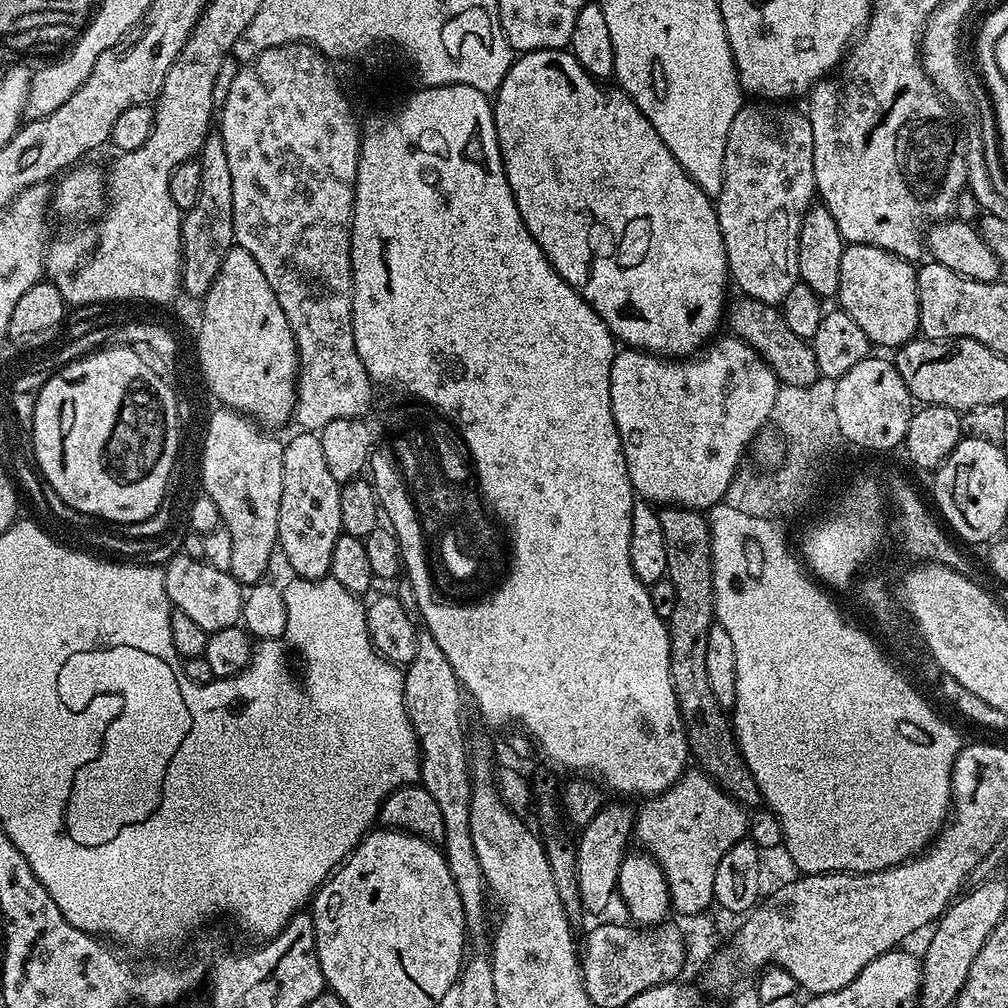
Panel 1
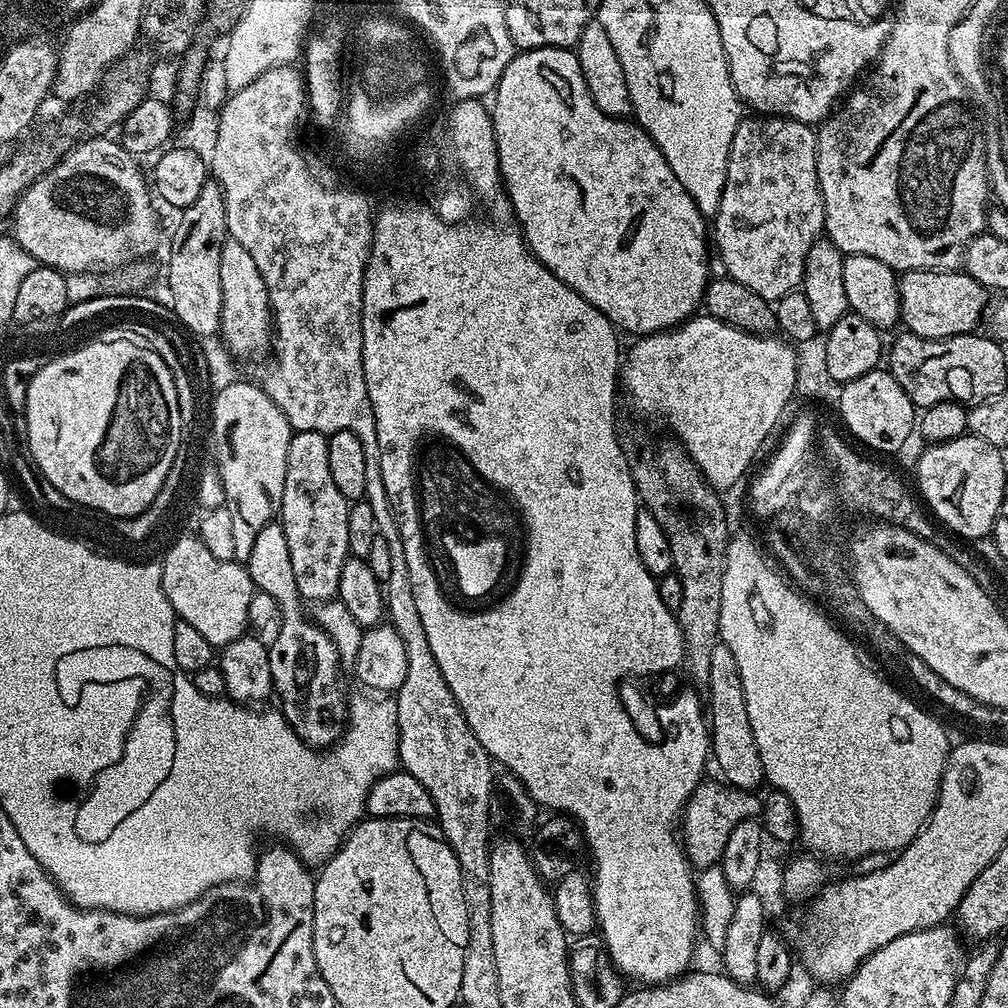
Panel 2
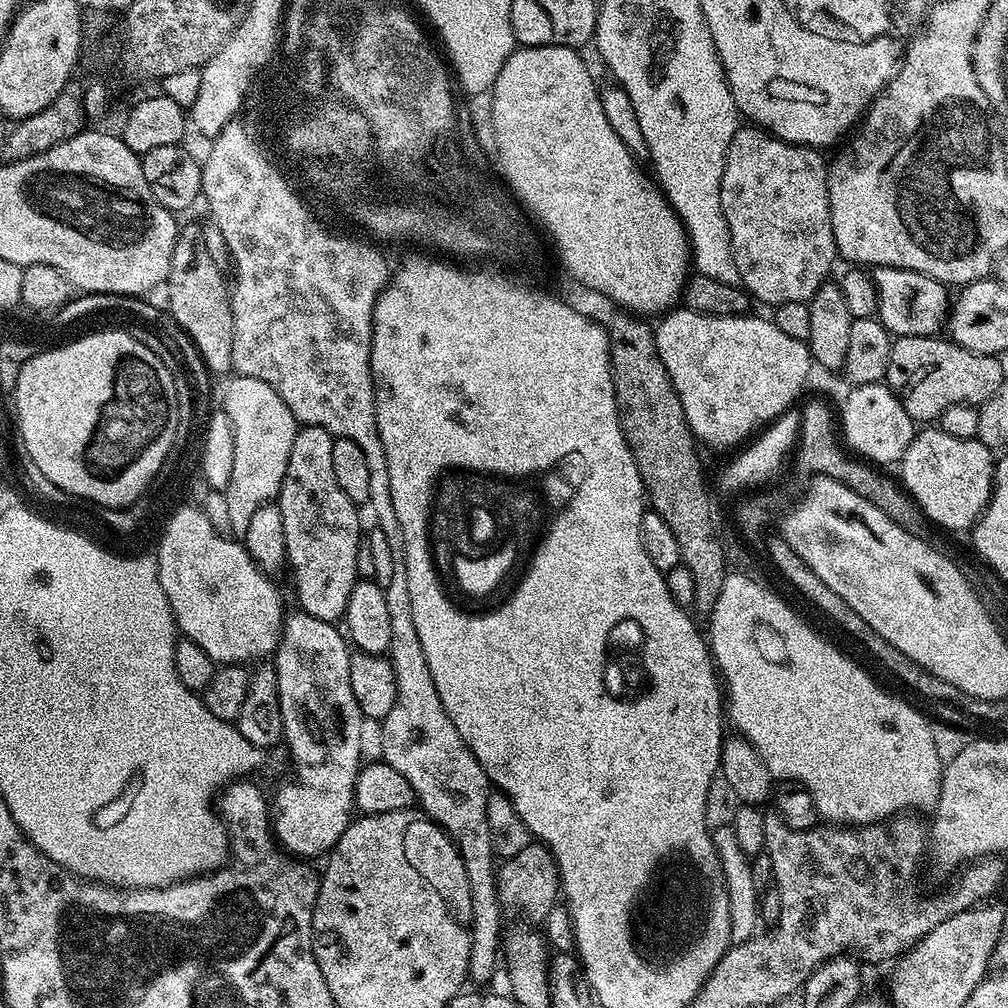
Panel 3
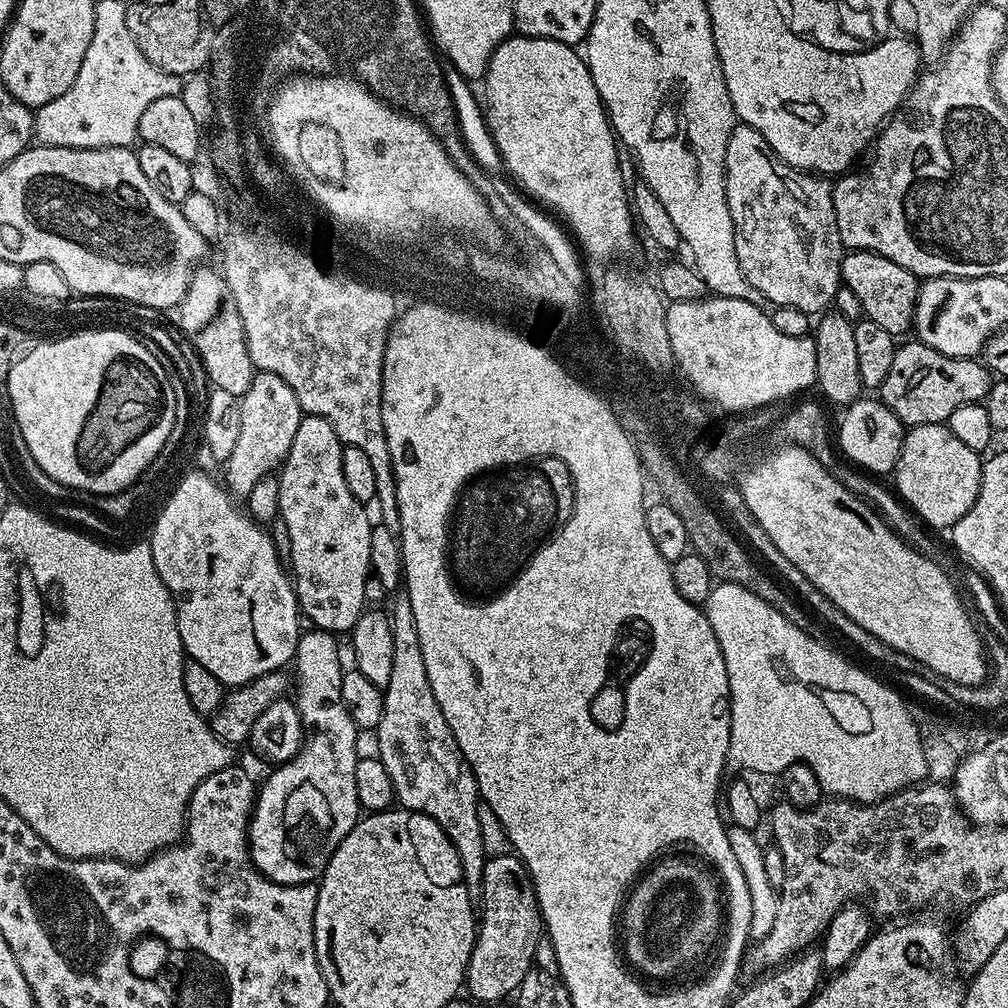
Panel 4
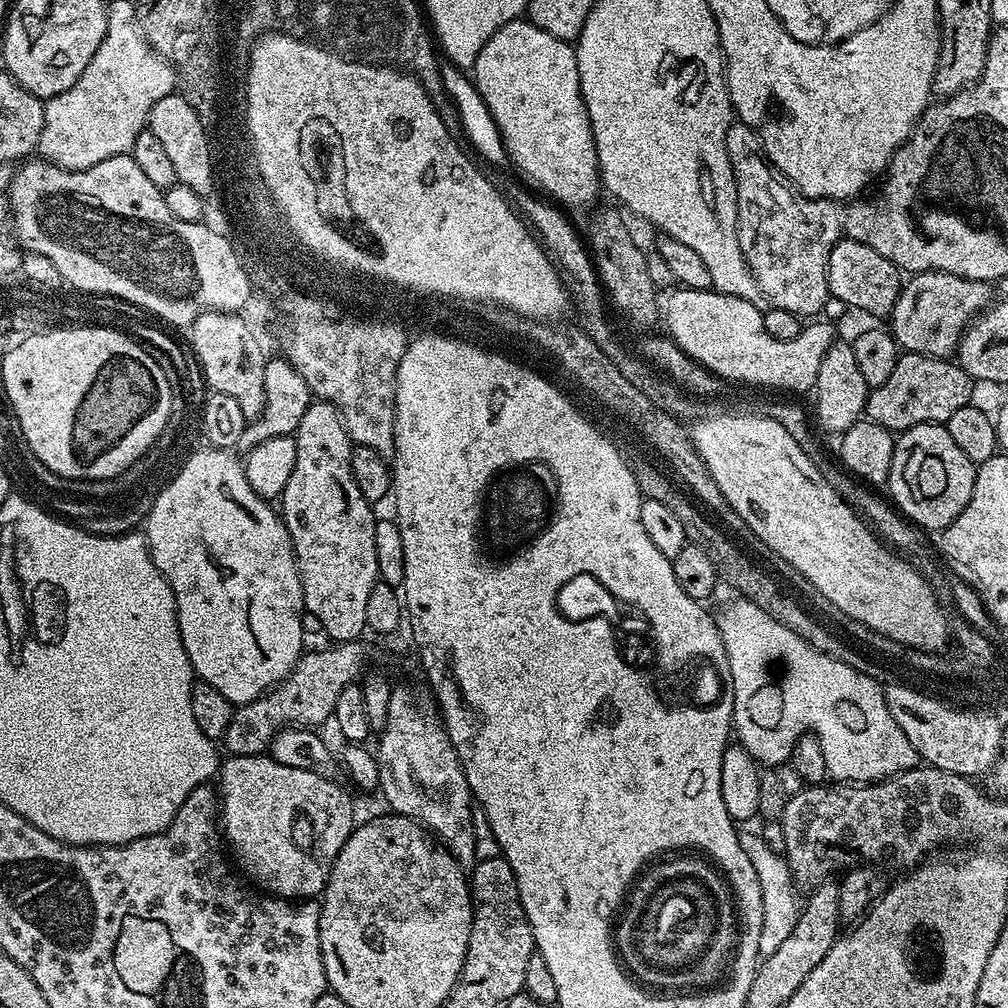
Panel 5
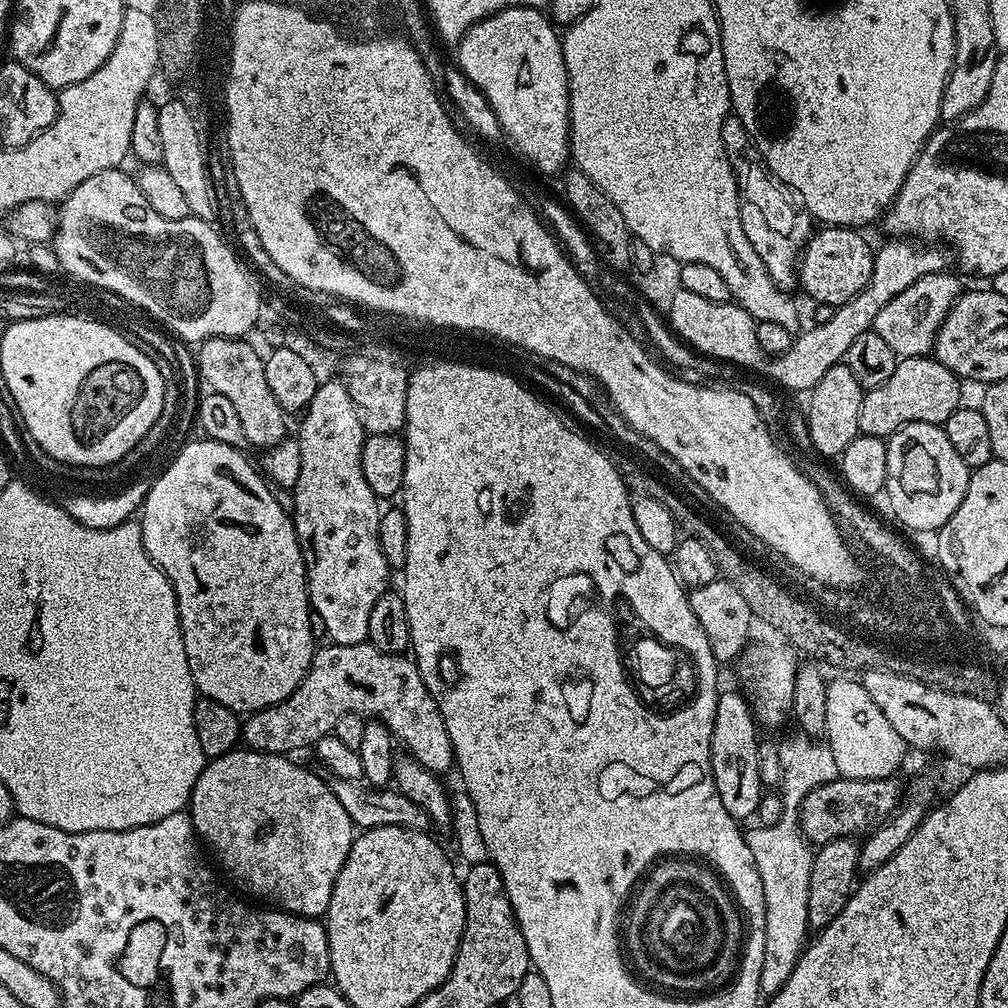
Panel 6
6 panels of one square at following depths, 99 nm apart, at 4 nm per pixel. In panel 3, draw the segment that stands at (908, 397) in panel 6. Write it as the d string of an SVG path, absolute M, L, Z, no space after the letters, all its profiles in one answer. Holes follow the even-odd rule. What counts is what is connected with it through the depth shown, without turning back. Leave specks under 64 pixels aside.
M939 335L898 336L892 341L886 383L914 422L939 421L940 415L955 404L979 406L1005 379L997 357L974 354Z

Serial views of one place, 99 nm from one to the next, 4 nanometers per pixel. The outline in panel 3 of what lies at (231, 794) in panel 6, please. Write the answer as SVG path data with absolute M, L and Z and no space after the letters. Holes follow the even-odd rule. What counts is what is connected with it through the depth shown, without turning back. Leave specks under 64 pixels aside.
M303 610L295 611L289 611L284 617L280 645L274 653L274 669L284 727L283 739L292 751L292 768L296 771L296 780L286 781L277 790L276 797L271 797L270 815L276 842L285 852L297 858L323 857L332 851L338 838L342 838L354 819L356 776L362 767L360 747L364 744L366 718L350 686L352 652L345 633L331 620L319 620Z

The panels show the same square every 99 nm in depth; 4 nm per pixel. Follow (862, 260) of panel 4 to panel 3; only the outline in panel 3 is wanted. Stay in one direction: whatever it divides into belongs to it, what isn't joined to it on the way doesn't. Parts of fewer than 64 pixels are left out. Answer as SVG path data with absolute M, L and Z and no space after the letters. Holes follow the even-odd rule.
M872 268L870 277L876 288L875 315L893 337L934 336L945 327L950 311L950 292L941 280L905 268Z

